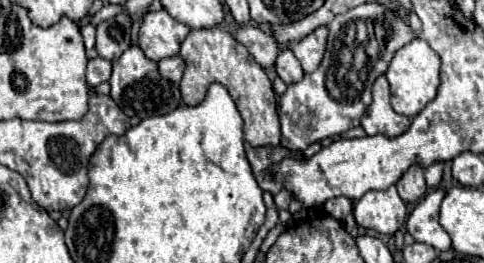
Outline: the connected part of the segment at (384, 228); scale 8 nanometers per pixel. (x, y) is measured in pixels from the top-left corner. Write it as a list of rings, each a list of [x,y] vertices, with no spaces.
[[[395,185],[383,191],[365,193],[353,207],[357,225],[381,235],[395,235],[407,219],[407,205],[397,195]]]

